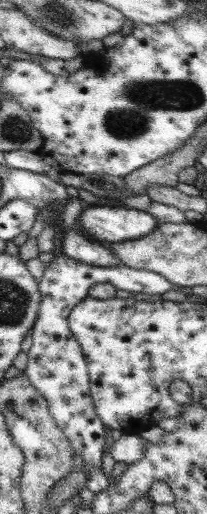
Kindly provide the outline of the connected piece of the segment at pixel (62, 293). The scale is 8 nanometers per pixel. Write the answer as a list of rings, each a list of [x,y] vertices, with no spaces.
[[[65,255],[55,256],[51,261],[45,263],[45,269],[41,275],[40,282],[37,284],[39,289],[39,310],[35,316],[35,322],[31,330],[31,348],[27,350],[27,367],[22,371],[24,376],[29,380],[29,383],[35,387],[35,391],[46,401],[50,417],[53,417],[57,428],[63,432],[67,441],[71,443],[71,451],[73,455],[79,455],[83,460],[83,468],[80,472],[86,472],[88,475],[85,488],[91,491],[94,495],[103,492],[105,488],[110,486],[107,480],[107,475],[101,472],[101,454],[105,448],[105,433],[107,427],[99,420],[94,412],[94,407],[90,398],[88,387],[88,369],[84,362],[81,348],[72,336],[68,328],[68,314],[71,309],[83,298],[88,296],[90,286],[97,283],[111,284],[111,286],[125,290],[125,292],[141,293],[141,294],[163,294],[167,290],[175,290],[183,294],[191,294],[191,287],[180,287],[167,282],[159,274],[143,269],[129,268],[121,264],[115,266],[95,266],[77,262]]]

